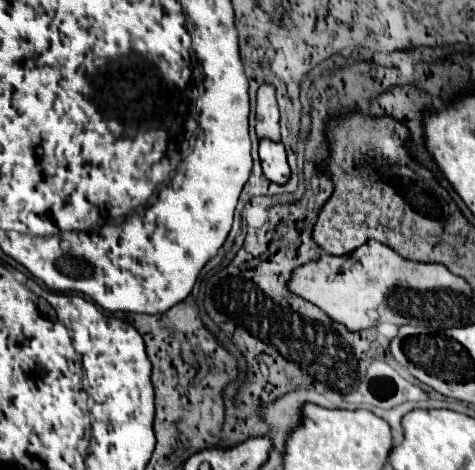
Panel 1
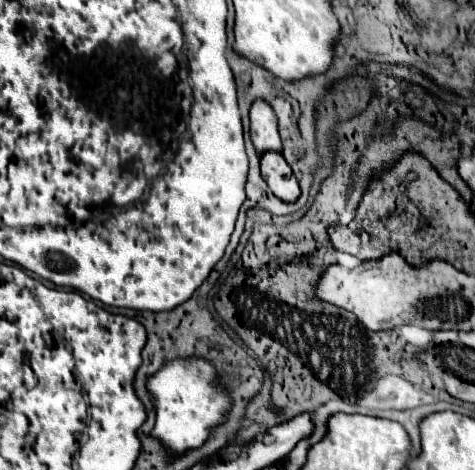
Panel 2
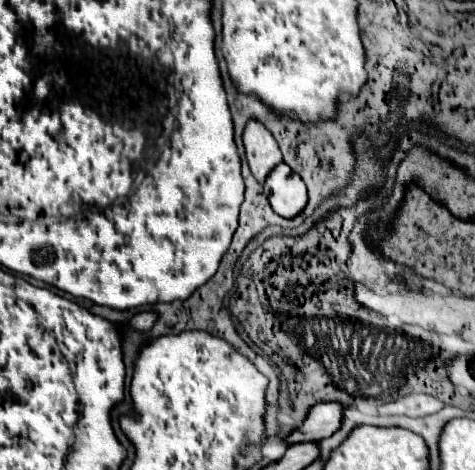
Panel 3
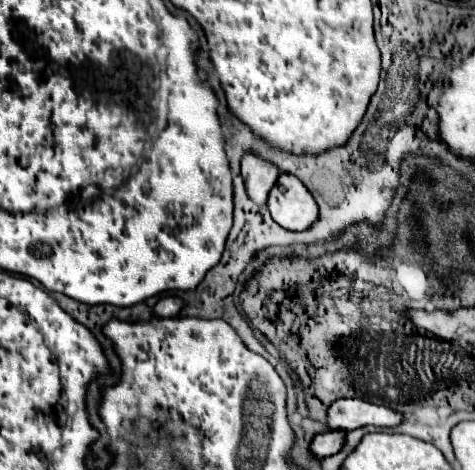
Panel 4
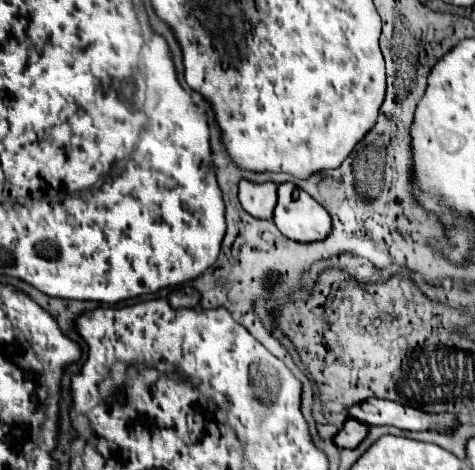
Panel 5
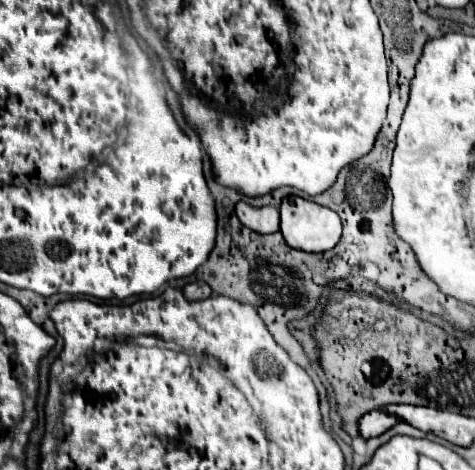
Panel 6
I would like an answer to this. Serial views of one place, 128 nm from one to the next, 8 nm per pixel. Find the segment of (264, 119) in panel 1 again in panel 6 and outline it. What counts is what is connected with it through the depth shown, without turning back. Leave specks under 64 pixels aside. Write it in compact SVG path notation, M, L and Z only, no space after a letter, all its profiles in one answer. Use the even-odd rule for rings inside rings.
M240 200L236 204L236 216L240 218L240 222L256 232L276 232L280 228L280 216L278 216L278 208L274 206L264 206L264 208L256 208L244 200Z

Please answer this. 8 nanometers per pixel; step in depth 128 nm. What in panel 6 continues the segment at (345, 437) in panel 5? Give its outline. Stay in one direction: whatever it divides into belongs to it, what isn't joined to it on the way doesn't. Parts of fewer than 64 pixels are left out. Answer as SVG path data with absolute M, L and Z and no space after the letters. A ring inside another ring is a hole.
M372 410L368 414L364 414L358 422L358 432L364 440L368 438L374 438L374 436L380 436L384 434L388 428L392 428L396 424L396 416L388 416L386 412L378 412L378 410Z

